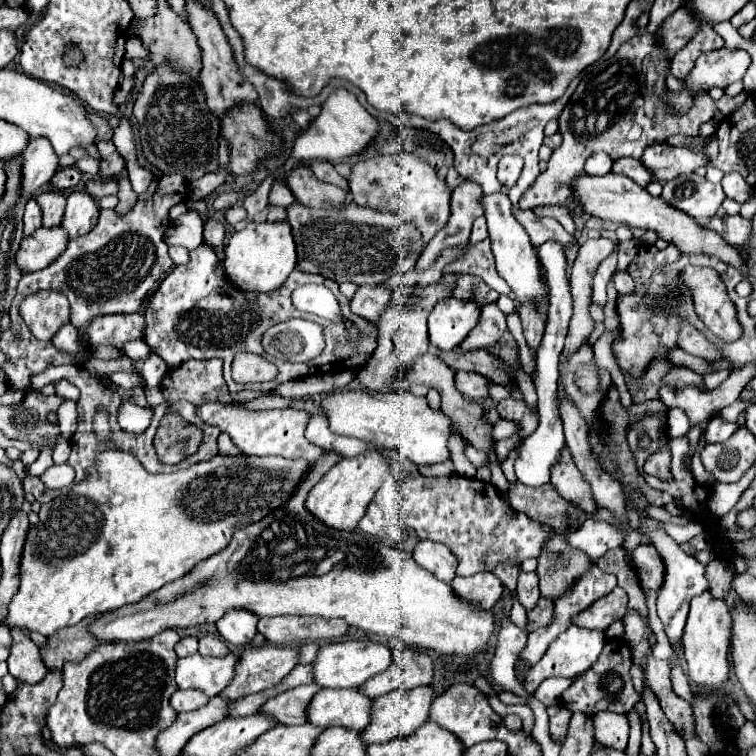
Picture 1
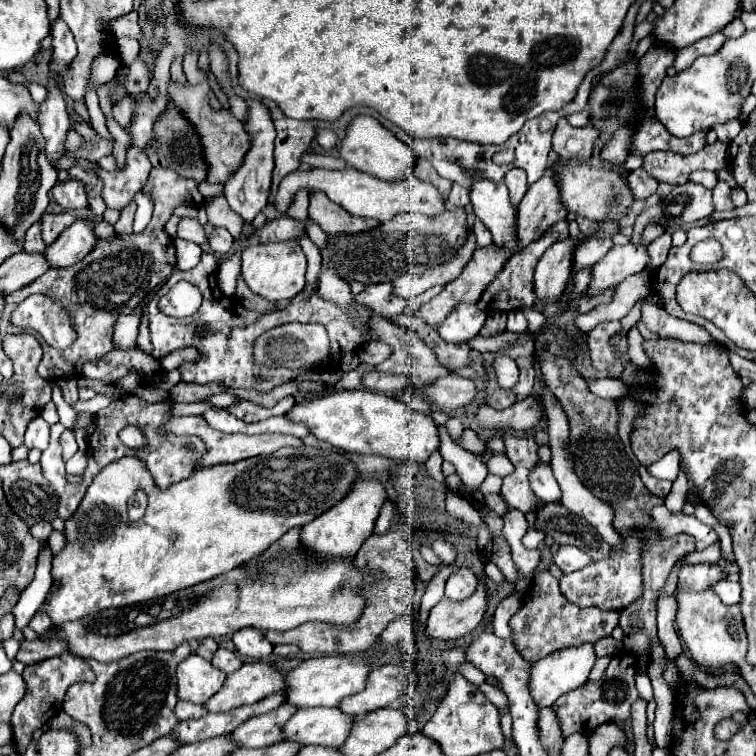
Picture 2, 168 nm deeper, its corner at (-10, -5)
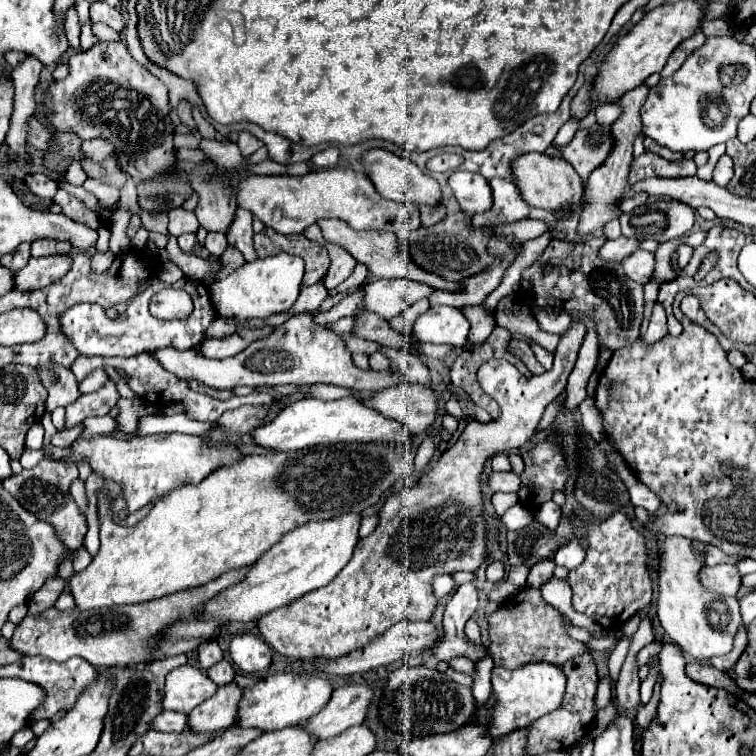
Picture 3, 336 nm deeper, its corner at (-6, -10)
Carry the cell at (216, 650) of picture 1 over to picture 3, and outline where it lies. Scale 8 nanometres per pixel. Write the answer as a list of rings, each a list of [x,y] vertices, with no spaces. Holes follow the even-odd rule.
[[[226,659],[214,663],[206,673],[208,673],[208,677],[210,677],[216,685],[228,685],[228,683],[234,681],[234,667],[232,667],[232,663],[226,661]]]

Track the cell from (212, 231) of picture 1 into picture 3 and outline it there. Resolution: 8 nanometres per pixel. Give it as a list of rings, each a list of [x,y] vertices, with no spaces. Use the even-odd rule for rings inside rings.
[[[208,233],[208,235],[206,235],[206,241],[204,241],[204,247],[206,247],[206,251],[208,251],[210,255],[220,257],[220,255],[226,251],[226,247],[228,247],[226,235],[224,235],[224,233]]]

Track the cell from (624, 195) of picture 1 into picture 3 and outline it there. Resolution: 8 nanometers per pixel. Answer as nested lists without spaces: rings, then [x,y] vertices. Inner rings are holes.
[[[544,153],[522,155],[516,163],[512,163],[512,171],[516,175],[516,185],[520,187],[522,199],[530,207],[540,207],[552,213],[564,213],[566,207],[576,211],[582,205],[582,179],[576,173],[576,169],[560,157],[548,157]]]

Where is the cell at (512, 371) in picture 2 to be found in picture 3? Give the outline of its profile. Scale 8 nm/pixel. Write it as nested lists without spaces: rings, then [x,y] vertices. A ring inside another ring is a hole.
[[[574,321],[558,343],[552,369],[538,377],[526,379],[506,359],[484,361],[478,369],[478,381],[500,406],[500,417],[488,423],[468,421],[458,441],[442,453],[418,485],[386,499],[380,509],[378,529],[360,539],[352,559],[332,583],[266,613],[258,621],[264,641],[284,657],[334,659],[362,649],[402,619],[430,619],[436,609],[432,577],[452,571],[476,571],[484,561],[486,519],[478,479],[484,461],[496,453],[520,449],[536,435],[546,405],[566,387],[584,335],[584,323]]]

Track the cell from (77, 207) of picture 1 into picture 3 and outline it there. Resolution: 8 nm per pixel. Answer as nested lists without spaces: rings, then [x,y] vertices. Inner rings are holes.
[[[48,255],[48,257],[38,257],[30,259],[28,265],[16,273],[16,289],[30,291],[30,289],[42,289],[58,279],[62,279],[68,269],[72,267],[72,255]]]

